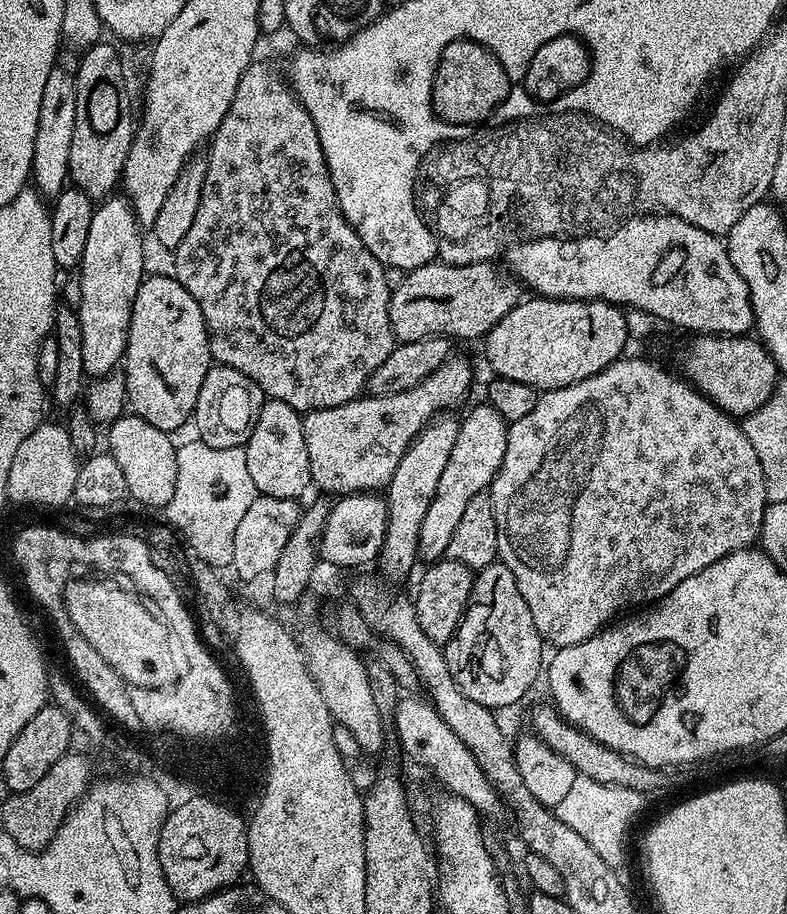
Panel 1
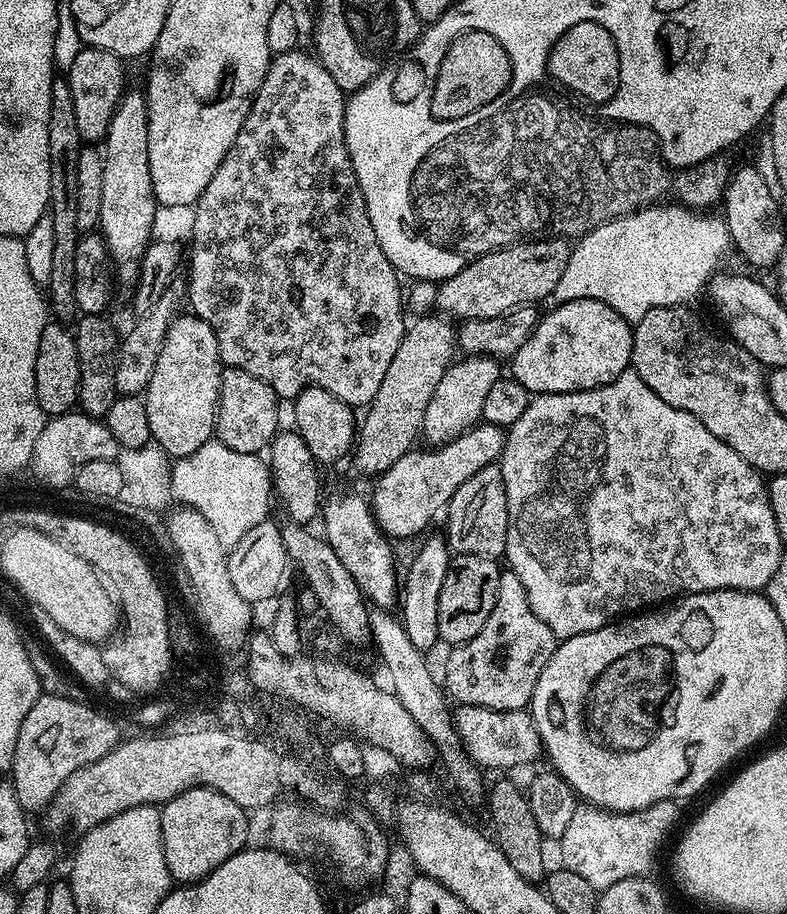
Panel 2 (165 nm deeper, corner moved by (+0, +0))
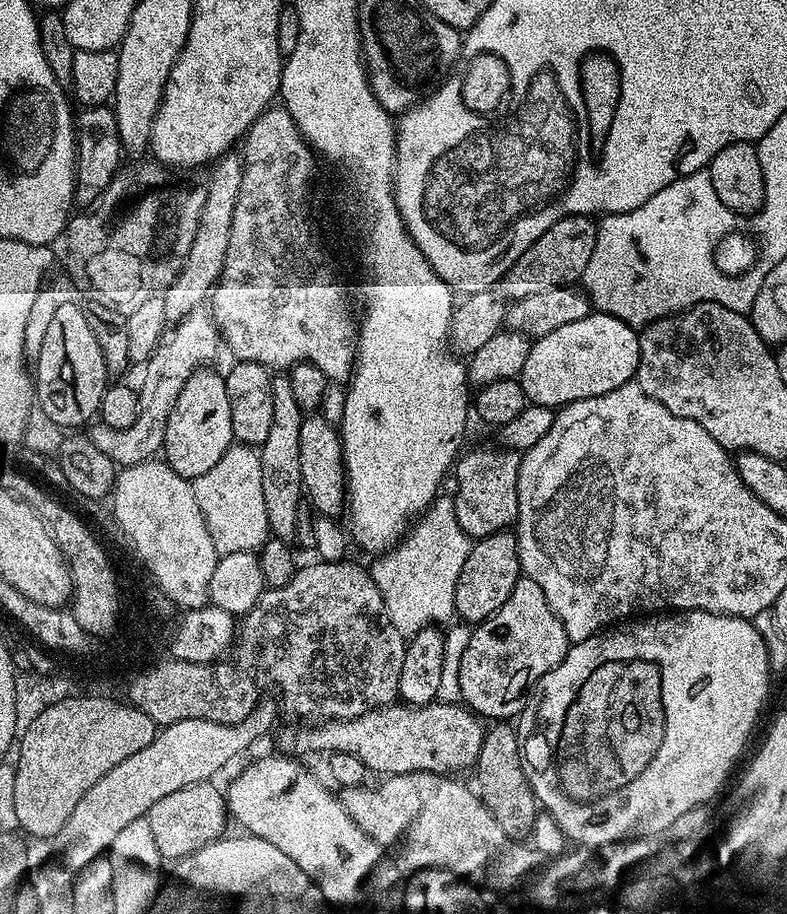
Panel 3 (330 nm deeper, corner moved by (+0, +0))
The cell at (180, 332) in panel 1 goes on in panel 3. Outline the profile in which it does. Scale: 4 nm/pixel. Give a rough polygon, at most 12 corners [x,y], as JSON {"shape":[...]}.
{"shape":[[204,366],[166,422],[163,459],[189,482],[234,443],[224,376]]}

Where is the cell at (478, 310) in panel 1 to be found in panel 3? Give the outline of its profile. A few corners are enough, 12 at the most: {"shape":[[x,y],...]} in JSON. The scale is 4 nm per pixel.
{"shape":[[566,216],[503,276],[505,301],[583,281],[598,224]]}

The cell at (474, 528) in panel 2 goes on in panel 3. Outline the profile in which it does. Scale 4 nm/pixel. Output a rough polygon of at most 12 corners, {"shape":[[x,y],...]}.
{"shape":[[519,451],[468,452],[457,522],[471,538],[511,529]]}

